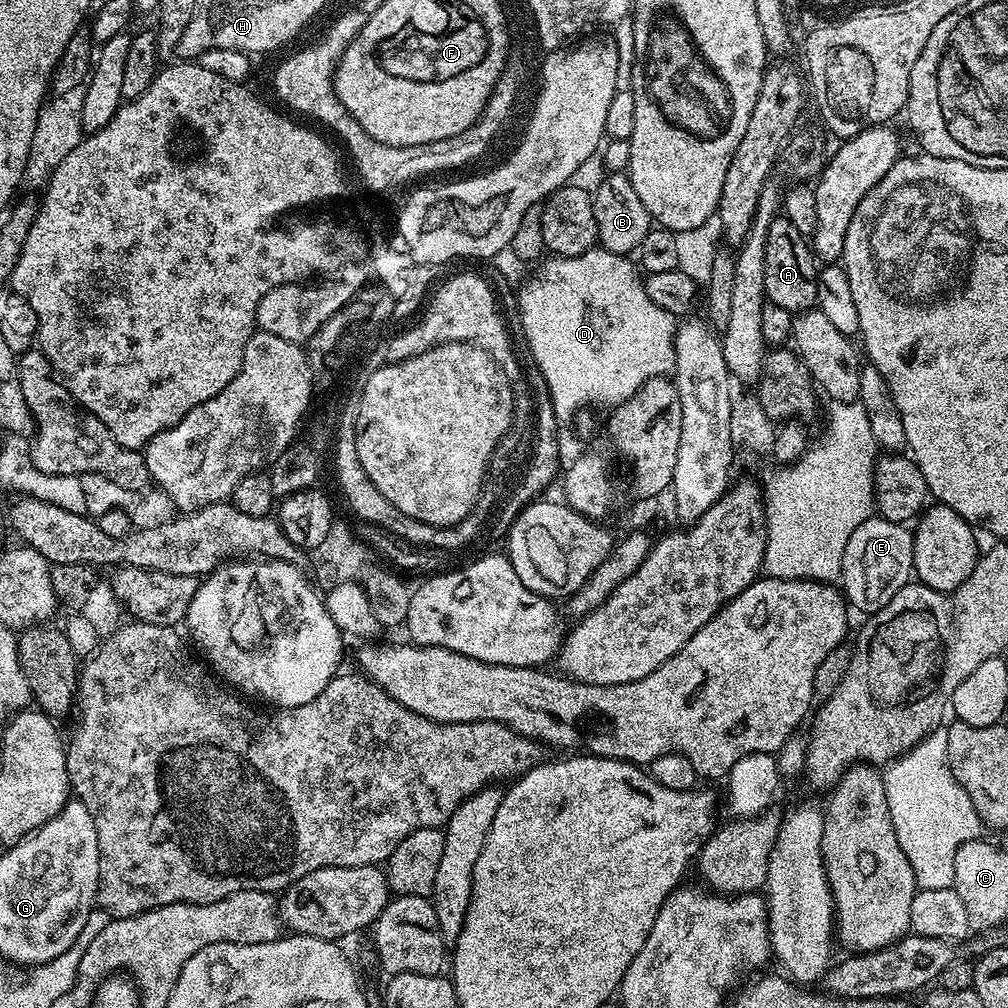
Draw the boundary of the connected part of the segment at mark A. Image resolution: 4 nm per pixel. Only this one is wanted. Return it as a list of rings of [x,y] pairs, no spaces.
[[[778,218],[770,222],[766,238],[766,286],[764,295],[767,303],[782,306],[782,310],[799,314],[817,307],[821,299],[818,294],[816,274],[818,261],[810,247],[809,241],[794,226],[794,222]]]

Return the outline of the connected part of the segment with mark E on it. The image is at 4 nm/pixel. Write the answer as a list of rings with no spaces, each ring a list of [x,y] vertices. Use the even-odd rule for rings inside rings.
[[[881,516],[868,517],[850,534],[850,542],[846,542],[846,550],[842,554],[839,583],[844,584],[843,595],[853,609],[861,608],[864,614],[871,614],[910,583],[914,576],[913,535],[909,527]]]

